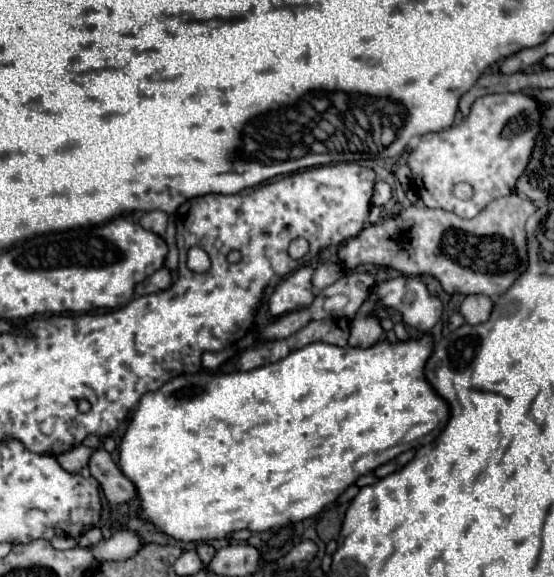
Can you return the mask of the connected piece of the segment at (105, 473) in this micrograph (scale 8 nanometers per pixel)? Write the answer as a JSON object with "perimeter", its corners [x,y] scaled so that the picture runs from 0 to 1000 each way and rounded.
{"perimeter":[[[188,776],[170,783],[170,794],[162,794],[159,808],[162,821],[181,835],[199,877],[213,877],[220,870],[238,870],[249,863],[245,842],[220,821],[206,794]]]}

